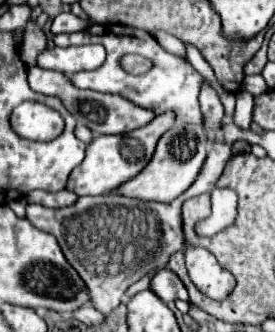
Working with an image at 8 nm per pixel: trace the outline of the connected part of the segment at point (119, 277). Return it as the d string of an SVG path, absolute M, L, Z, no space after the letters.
M218 144L218 148L210 148L210 154L202 166L202 172L198 174L196 182L192 184L192 188L188 188L186 194L178 196L176 200L168 202L168 204L160 204L160 202L142 202L138 198L128 198L128 196L118 196L118 194L108 194L108 196L78 196L78 200L70 206L64 208L46 208L40 204L28 204L26 206L26 218L30 218L30 222L38 228L44 230L52 236L56 236L66 260L76 268L76 272L82 276L82 280L86 282L86 286L90 288L90 296L94 306L100 312L110 314L122 300L122 294L126 292L126 288L130 284L134 284L136 280L140 280L146 272L150 272L152 268L166 268L168 266L168 256L172 256L178 248L184 246L184 236L182 236L182 220L180 220L180 208L182 202L198 196L202 192L212 192L218 176L222 174L224 166L228 164L232 156L232 148L230 144Z

